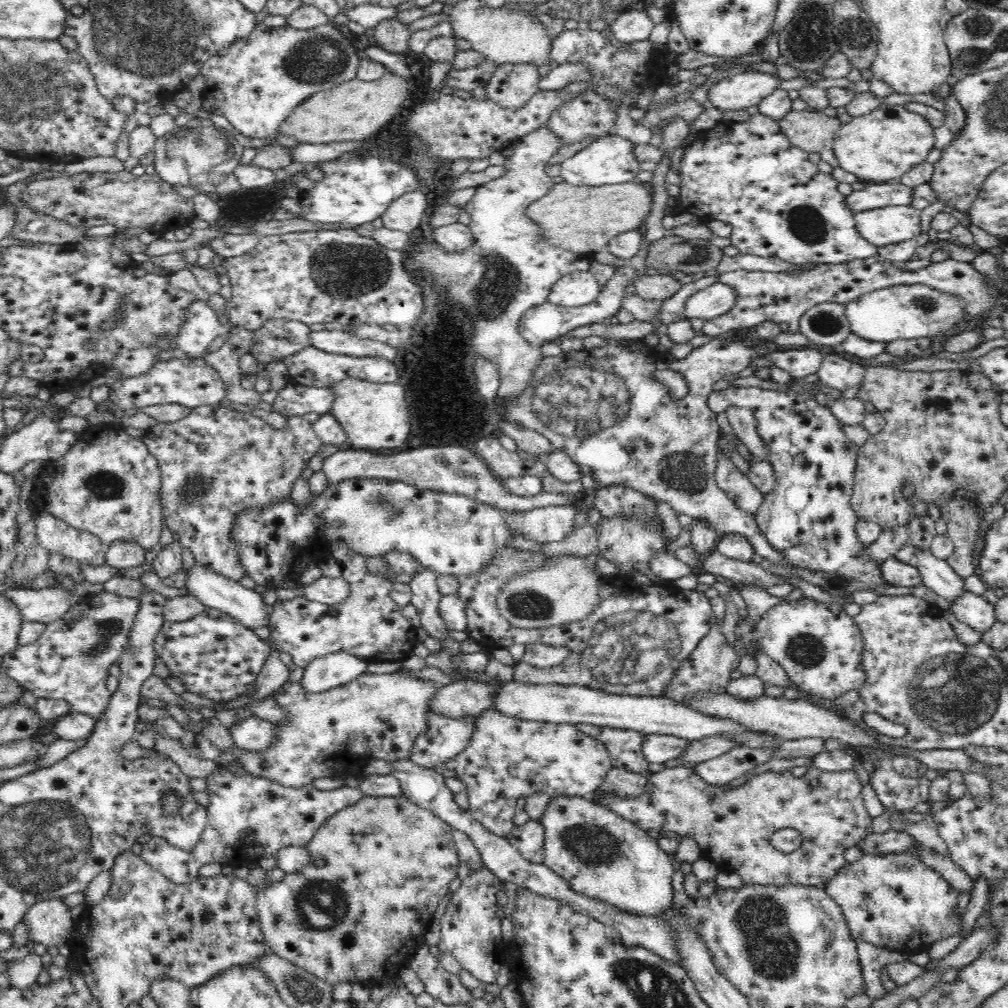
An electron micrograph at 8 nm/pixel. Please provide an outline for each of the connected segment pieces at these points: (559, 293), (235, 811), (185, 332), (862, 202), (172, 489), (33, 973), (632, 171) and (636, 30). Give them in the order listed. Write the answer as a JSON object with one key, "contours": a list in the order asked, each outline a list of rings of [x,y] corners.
{"contours":[[[[589,270],[574,271],[555,282],[548,300],[560,306],[584,306],[595,301],[600,293],[597,278]]],[[[216,766],[205,779],[205,792],[208,794],[208,807],[205,808],[207,821],[200,840],[190,850],[183,850],[178,846],[173,846],[166,838],[152,835],[148,843],[144,844],[140,854],[148,865],[158,870],[174,884],[193,882],[199,877],[200,868],[209,863],[220,863],[222,866],[225,865],[234,870],[239,867],[240,859],[247,859],[257,863],[264,858],[276,856],[276,853],[284,848],[304,847],[309,843],[309,839],[312,838],[314,832],[318,830],[318,826],[329,816],[332,816],[337,810],[355,803],[364,796],[363,791],[350,781],[333,790],[319,790],[314,785],[304,786],[304,788],[296,790],[284,788],[278,785],[277,782],[254,777],[253,775],[236,776],[234,772],[220,766]]],[[[192,302],[188,322],[184,324],[176,338],[179,352],[190,358],[206,356],[214,339],[222,334],[228,334],[232,327],[229,323],[222,324],[215,311],[206,302]]],[[[887,182],[865,183],[862,190],[852,191],[847,203],[854,214],[861,210],[872,210],[883,206],[910,205],[914,198],[914,189],[905,184]]],[[[198,406],[177,422],[159,422],[146,430],[144,444],[158,461],[161,470],[162,514],[170,535],[182,541],[196,562],[215,570],[218,574],[238,581],[247,576],[243,559],[240,558],[239,543],[236,542],[236,520],[244,512],[262,510],[265,506],[279,504],[291,498],[294,482],[300,478],[304,468],[321,449],[312,424],[303,416],[292,416],[284,428],[272,428],[252,412],[240,412],[224,406]]],[[[34,952],[30,953],[22,960],[10,959],[6,960],[6,980],[10,987],[20,990],[31,989],[36,986],[40,972],[44,971],[43,964],[41,963],[41,956]]],[[[608,134],[564,160],[560,164],[560,175],[564,181],[576,186],[615,185],[636,180],[641,170],[639,166],[633,154],[633,143],[620,135]]],[[[628,10],[618,14],[611,26],[604,30],[604,34],[612,32],[613,36],[621,42],[632,42],[648,39],[654,28],[654,22],[644,11]]]]}

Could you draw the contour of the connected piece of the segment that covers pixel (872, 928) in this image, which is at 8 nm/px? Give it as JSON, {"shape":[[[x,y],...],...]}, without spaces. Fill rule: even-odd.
{"shape":[[[904,851],[871,854],[853,864],[847,863],[843,870],[830,880],[824,888],[827,894],[841,907],[850,933],[856,942],[869,942],[902,954],[912,954],[929,949],[942,938],[956,936],[961,931],[961,920],[953,917],[953,909],[958,904],[957,892],[940,875],[922,861],[919,854]]]}

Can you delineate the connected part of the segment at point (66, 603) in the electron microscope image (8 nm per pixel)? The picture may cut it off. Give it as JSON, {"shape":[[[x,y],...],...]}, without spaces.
{"shape":[[[61,584],[39,589],[13,588],[2,594],[11,598],[20,607],[23,621],[40,621],[46,624],[62,618],[76,602],[78,603],[82,599],[74,590],[65,590]]]}

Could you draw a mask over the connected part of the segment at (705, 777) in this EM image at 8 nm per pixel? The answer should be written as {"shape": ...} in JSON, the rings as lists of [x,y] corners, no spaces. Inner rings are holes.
{"shape":[[[743,744],[732,748],[722,756],[699,762],[693,769],[699,779],[708,786],[723,786],[772,758],[774,758],[773,750],[766,747],[752,748]]]}

